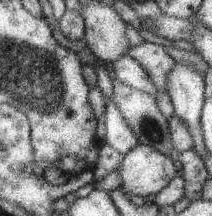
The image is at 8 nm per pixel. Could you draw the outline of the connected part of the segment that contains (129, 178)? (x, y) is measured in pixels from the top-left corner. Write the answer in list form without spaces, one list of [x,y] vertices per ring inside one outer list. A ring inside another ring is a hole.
[[[139,145],[135,150],[126,154],[119,166],[119,176],[122,183],[119,188],[125,193],[132,195],[149,196],[149,194],[157,194],[167,188],[175,178],[175,166],[173,158],[167,156],[156,148]]]

